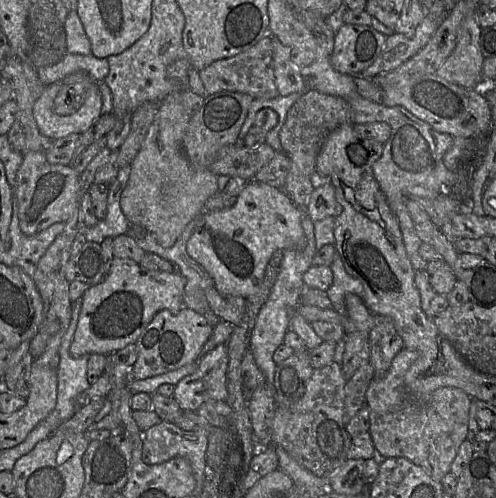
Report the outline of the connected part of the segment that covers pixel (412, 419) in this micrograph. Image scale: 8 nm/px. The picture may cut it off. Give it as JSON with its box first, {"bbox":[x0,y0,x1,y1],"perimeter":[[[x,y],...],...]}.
{"bbox":[366,347,471,482],"perimeter":[[[403,347],[394,357],[390,368],[382,377],[374,377],[366,392],[370,414],[369,433],[380,458],[403,457],[420,466],[433,480],[441,482],[450,472],[451,463],[461,443],[467,438],[471,397],[455,387],[442,387],[431,394],[413,394],[405,385],[405,375],[418,358],[418,352]]]}

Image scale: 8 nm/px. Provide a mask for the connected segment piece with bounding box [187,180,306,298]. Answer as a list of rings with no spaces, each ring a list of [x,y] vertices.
[[[247,180],[232,207],[203,214],[202,220],[188,239],[187,253],[208,271],[220,293],[246,298],[259,290],[268,262],[275,252],[302,249],[306,245],[302,227],[303,211],[283,189],[257,180]]]

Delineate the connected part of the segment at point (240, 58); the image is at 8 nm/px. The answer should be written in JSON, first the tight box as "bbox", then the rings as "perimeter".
{"bbox":[199,34,279,99],"perimeter":[[[270,34],[257,44],[233,57],[214,61],[199,71],[200,80],[208,96],[219,92],[238,92],[253,99],[272,99],[279,96],[273,68],[273,47]]]}

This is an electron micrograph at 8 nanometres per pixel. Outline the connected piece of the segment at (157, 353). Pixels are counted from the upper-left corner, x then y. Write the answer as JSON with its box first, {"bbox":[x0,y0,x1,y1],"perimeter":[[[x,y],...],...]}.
{"bbox":[130,307,213,379],"perimeter":[[[182,307],[177,313],[172,313],[167,309],[159,311],[144,328],[135,343],[138,356],[136,362],[130,369],[130,379],[149,378],[198,361],[204,354],[203,348],[210,338],[212,331],[213,327],[210,321],[205,316],[188,307]]]}

